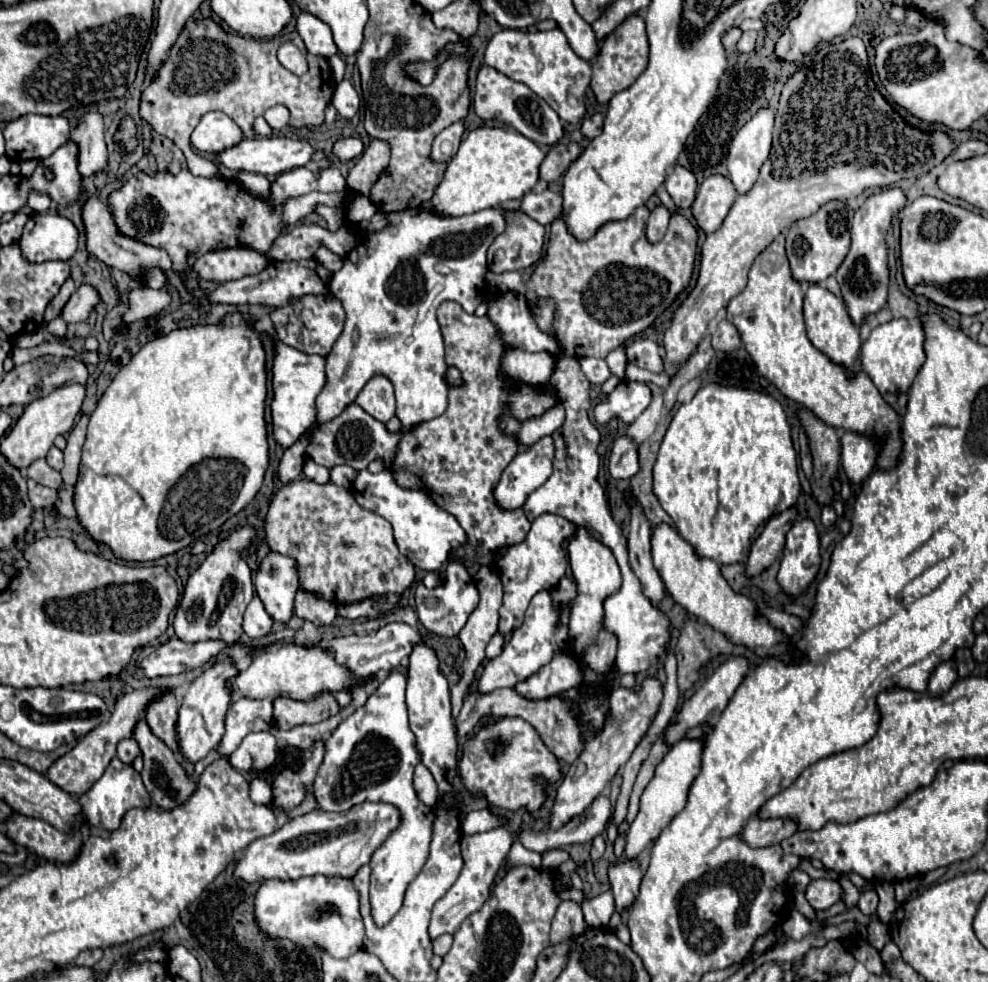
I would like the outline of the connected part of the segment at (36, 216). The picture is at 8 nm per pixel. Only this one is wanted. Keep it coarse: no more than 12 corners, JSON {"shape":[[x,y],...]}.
{"shape":[[33,213],[17,243],[27,263],[67,261],[77,229]]}

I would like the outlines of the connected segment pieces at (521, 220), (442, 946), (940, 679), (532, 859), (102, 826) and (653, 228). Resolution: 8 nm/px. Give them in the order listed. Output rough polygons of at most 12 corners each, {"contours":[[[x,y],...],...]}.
{"contours":[[[507,211],[507,233],[489,249],[489,271],[541,261],[545,227]],[[453,935],[433,941],[433,953],[443,957],[453,945]],[[941,663],[929,677],[927,693],[947,693],[957,681],[955,663]],[[513,845],[507,865],[541,869],[541,855]],[[117,757],[79,797],[97,831],[117,831],[129,809],[149,809],[141,775]],[[659,205],[647,223],[647,241],[659,243],[671,213]]]}

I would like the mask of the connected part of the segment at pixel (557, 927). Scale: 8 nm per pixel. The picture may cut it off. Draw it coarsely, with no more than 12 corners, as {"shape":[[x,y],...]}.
{"shape":[[561,901],[551,925],[551,943],[587,929],[579,903]]}

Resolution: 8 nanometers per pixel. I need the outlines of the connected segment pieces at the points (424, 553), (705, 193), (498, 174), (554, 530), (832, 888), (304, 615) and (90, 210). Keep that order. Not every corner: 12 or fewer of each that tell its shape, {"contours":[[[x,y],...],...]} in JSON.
{"contours":[[[361,469],[351,493],[391,523],[399,551],[437,571],[467,539],[427,493]],[[707,177],[691,207],[697,229],[717,231],[737,193],[729,177]],[[508,126],[467,135],[431,199],[461,217],[521,199],[545,153]],[[553,513],[497,561],[499,633],[523,625],[535,593],[567,573],[575,523]],[[815,879],[807,887],[807,901],[825,911],[841,899],[833,879]],[[299,589],[295,615],[331,625],[337,607],[317,593]],[[91,195],[81,219],[87,251],[131,275],[173,261],[165,249],[123,235]]]}

